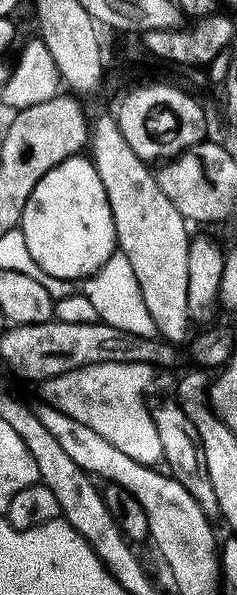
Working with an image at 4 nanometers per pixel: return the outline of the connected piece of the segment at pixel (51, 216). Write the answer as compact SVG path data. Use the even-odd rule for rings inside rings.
M91 157L67 158L62 160L62 164L50 168L50 172L38 180L34 192L30 192L30 200L26 200L18 229L26 240L32 259L50 276L61 280L84 280L102 268L118 247L110 202Z

